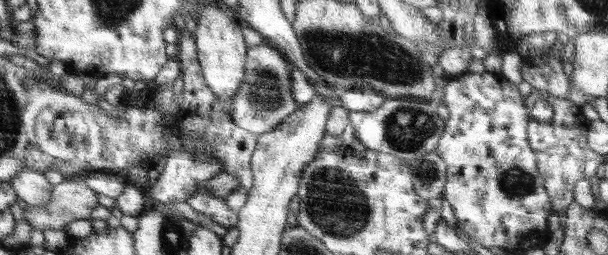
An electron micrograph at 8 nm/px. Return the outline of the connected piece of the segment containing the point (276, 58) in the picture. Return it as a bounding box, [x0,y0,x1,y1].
[228,39,297,136]

